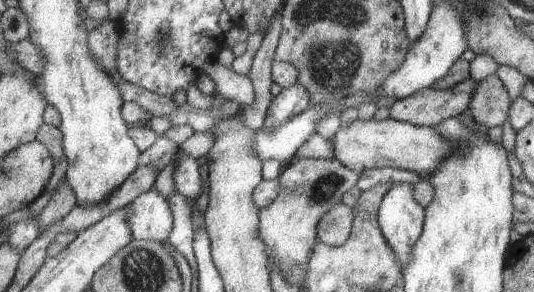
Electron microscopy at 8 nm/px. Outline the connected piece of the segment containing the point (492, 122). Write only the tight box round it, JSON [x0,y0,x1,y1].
[469,74,512,127]

